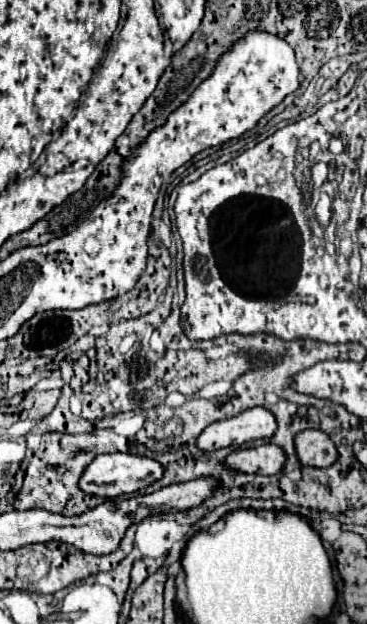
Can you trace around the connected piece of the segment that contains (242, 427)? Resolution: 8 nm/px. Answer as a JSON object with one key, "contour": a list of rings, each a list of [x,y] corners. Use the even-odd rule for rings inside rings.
{"contour":[[[258,406],[240,412],[228,420],[220,420],[204,428],[198,436],[200,450],[218,450],[226,446],[240,446],[248,440],[256,438],[270,438],[276,432],[276,418],[270,410]]]}

